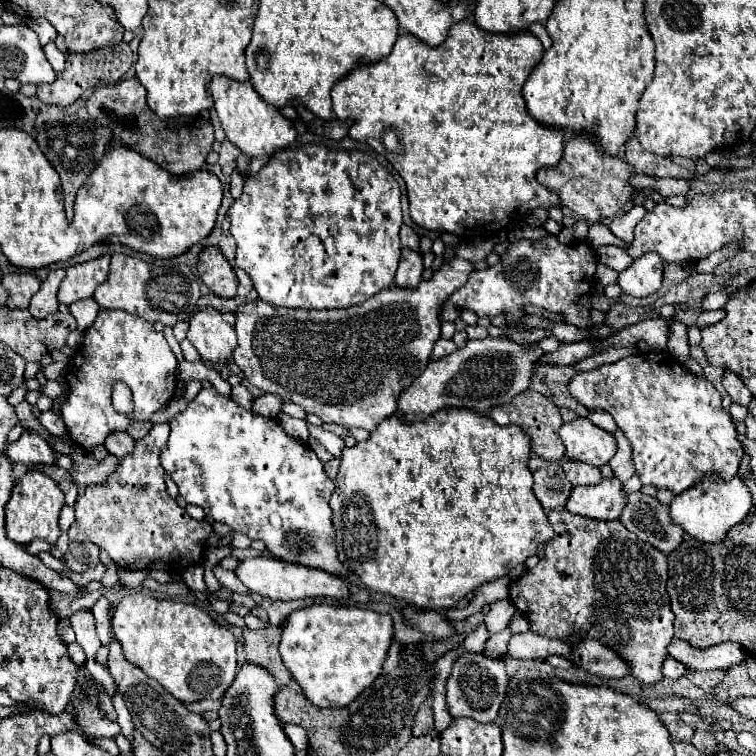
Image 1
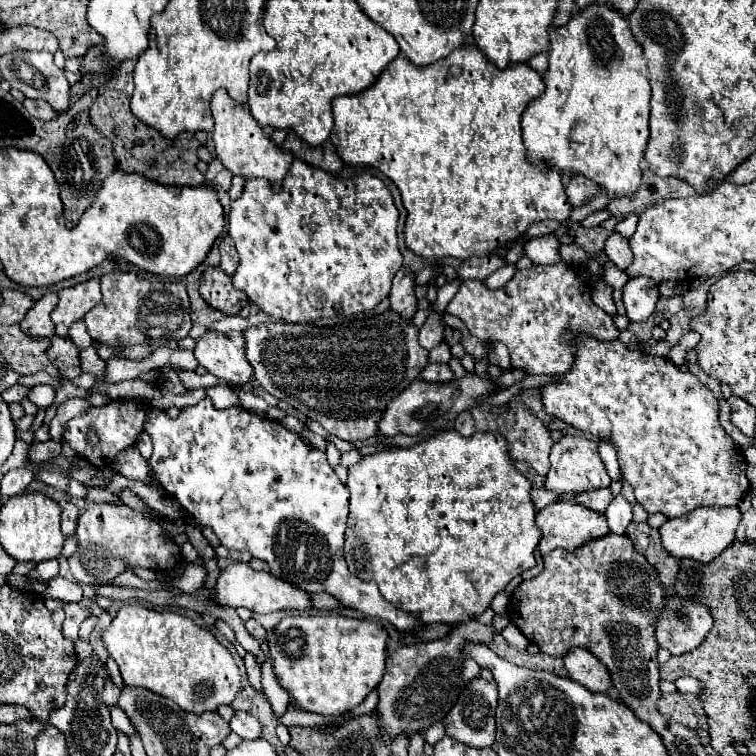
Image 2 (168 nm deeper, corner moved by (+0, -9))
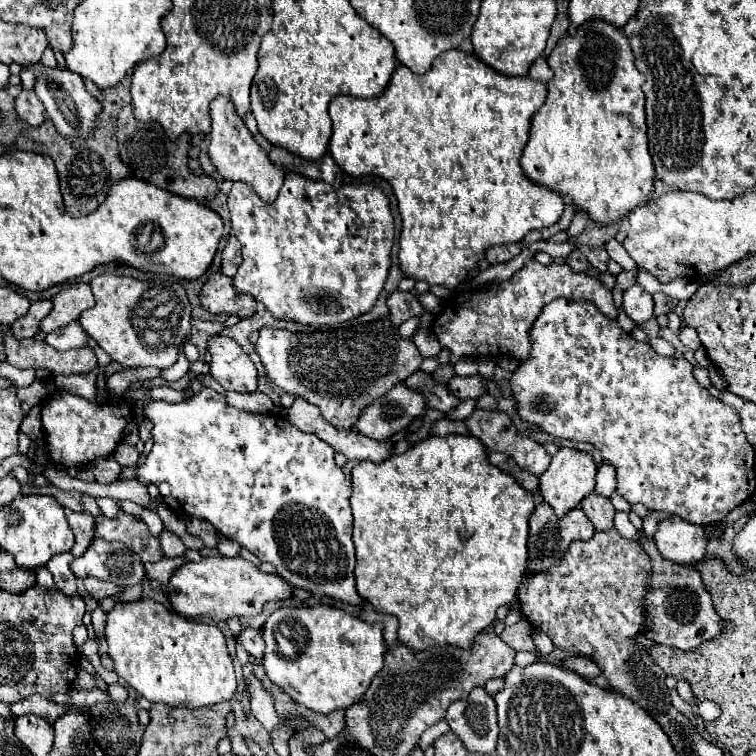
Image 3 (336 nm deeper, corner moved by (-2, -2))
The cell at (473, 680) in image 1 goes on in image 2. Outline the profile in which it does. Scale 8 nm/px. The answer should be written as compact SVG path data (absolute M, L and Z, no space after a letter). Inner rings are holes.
M477 678L477 682L469 682L469 686L461 692L457 706L445 716L445 732L447 736L465 742L471 748L487 748L495 742L495 708L497 708L497 684L491 680Z

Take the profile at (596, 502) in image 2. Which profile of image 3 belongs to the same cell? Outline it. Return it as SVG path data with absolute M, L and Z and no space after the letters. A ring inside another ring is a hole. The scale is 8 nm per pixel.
M593 491L591 495L587 495L587 499L583 499L579 507L587 513L587 517L591 519L597 531L605 531L613 527L615 507L611 505L611 499L603 499L601 495L597 495L597 491Z

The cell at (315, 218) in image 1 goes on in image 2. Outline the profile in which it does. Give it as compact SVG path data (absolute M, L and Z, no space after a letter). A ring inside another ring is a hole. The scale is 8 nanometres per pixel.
M293 160L281 194L269 190L261 178L247 180L243 194L231 202L229 236L239 254L233 286L243 290L265 314L287 324L315 322L323 316L351 316L373 310L389 296L391 280L401 268L403 256L397 248L397 218L391 192L377 176L365 172L339 180L301 160Z

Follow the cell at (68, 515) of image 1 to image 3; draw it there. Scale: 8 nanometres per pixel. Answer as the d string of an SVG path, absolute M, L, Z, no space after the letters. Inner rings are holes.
M59 553L59 555L53 555L49 561L47 561L47 569L51 571L53 579L55 579L55 585L59 591L63 591L65 595L77 595L79 599L83 599L83 595L79 595L77 591L77 585L75 585L75 575L73 571L69 569L69 563L73 561L73 553Z

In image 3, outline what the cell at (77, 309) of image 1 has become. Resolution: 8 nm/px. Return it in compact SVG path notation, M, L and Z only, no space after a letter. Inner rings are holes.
M75 321L75 323L69 323L67 327L61 327L61 329L55 329L53 333L49 333L45 337L45 343L59 351L67 351L67 349L75 349L75 347L89 347L89 335Z

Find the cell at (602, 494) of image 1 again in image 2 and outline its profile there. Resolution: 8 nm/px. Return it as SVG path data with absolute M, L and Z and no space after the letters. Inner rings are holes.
M555 502L551 506L545 506L543 510L537 512L537 526L541 528L541 542L539 542L539 552L547 554L555 548L565 548L565 550L575 550L595 538L601 538L609 532L607 518L601 514L593 514L591 510L585 510L581 504L573 502Z

